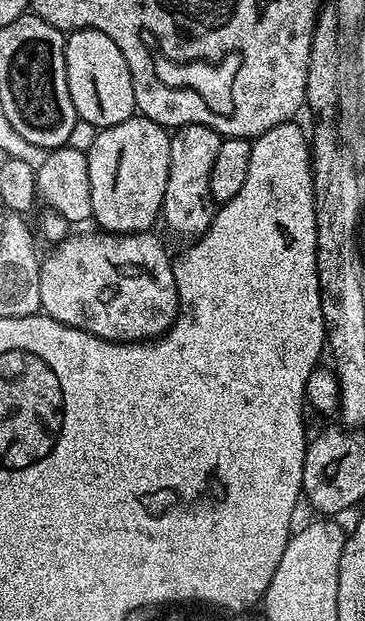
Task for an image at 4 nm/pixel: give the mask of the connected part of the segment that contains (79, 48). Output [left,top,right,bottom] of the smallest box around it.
[65,29,137,131]

